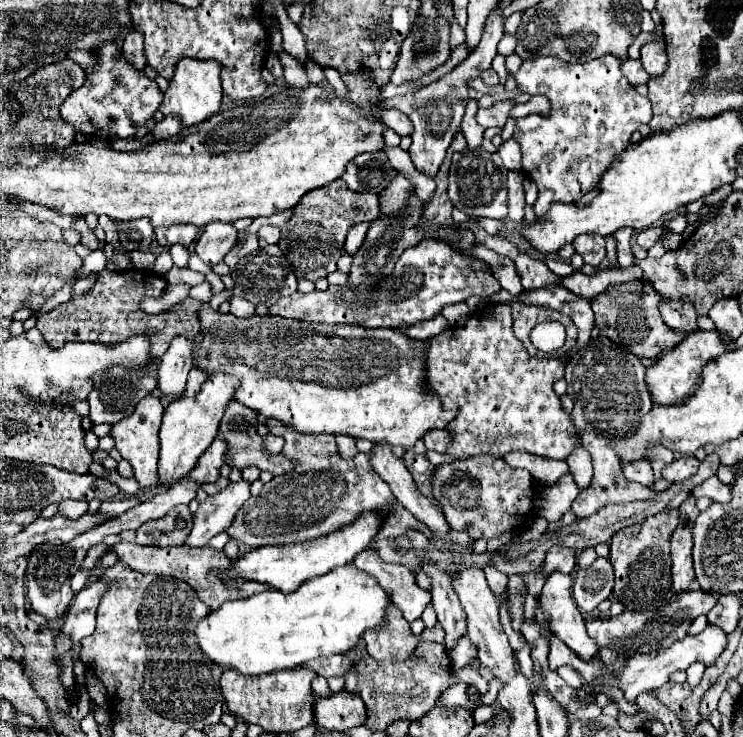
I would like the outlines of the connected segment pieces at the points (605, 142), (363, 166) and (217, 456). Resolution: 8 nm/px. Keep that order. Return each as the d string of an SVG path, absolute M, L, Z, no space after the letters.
M603 55L585 65L571 65L567 61L559 61L557 57L535 57L531 61L523 61L513 77L521 91L525 91L527 95L547 96L551 103L551 111L545 117L527 115L523 119L517 119L517 129L513 135L521 145L523 171L535 181L539 189L539 197L533 205L537 217L543 217L553 201L571 203L581 199L587 191L591 191L599 183L603 169L611 165L611 157L615 157L619 149L627 149L631 133L637 131L639 125L649 123L653 117L649 99L641 97L635 91L635 87L621 73L621 61L613 55Z
M361 153L355 157L355 161L347 163L341 179L351 191L381 193L393 177L395 169L391 167L385 153Z
M215 439L211 443L211 449L207 449L207 453L203 453L203 457L199 457L195 469L191 469L189 477L203 483L213 483L219 477L219 467L223 465L223 457L227 451L227 443L223 439Z

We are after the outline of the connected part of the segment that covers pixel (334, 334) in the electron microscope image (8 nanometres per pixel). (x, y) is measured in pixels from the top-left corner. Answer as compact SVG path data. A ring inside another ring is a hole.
M205 303L201 313L203 343L195 347L195 367L207 371L207 375L229 373L241 381L235 399L261 413L267 419L277 419L293 425L301 433L331 433L353 435L357 439L369 439L373 443L389 443L401 447L413 447L431 429L445 429L455 411L445 411L441 399L427 381L425 343L411 339L393 329L365 329L359 325L315 325L301 323L285 317L251 317L237 319L231 313L223 315L211 311ZM211 353L207 359L205 355Z

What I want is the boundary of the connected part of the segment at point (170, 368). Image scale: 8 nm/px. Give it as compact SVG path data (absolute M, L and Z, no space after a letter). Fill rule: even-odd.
M175 337L171 347L163 355L159 363L159 389L163 395L181 395L185 391L185 381L189 371L193 369L193 339L189 337Z

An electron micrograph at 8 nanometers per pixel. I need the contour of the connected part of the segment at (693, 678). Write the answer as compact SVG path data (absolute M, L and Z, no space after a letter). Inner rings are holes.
M695 662L686 670L686 674L688 677L687 682L693 687L693 685L697 685L701 680L703 675L703 671L705 671L706 666L701 662Z

